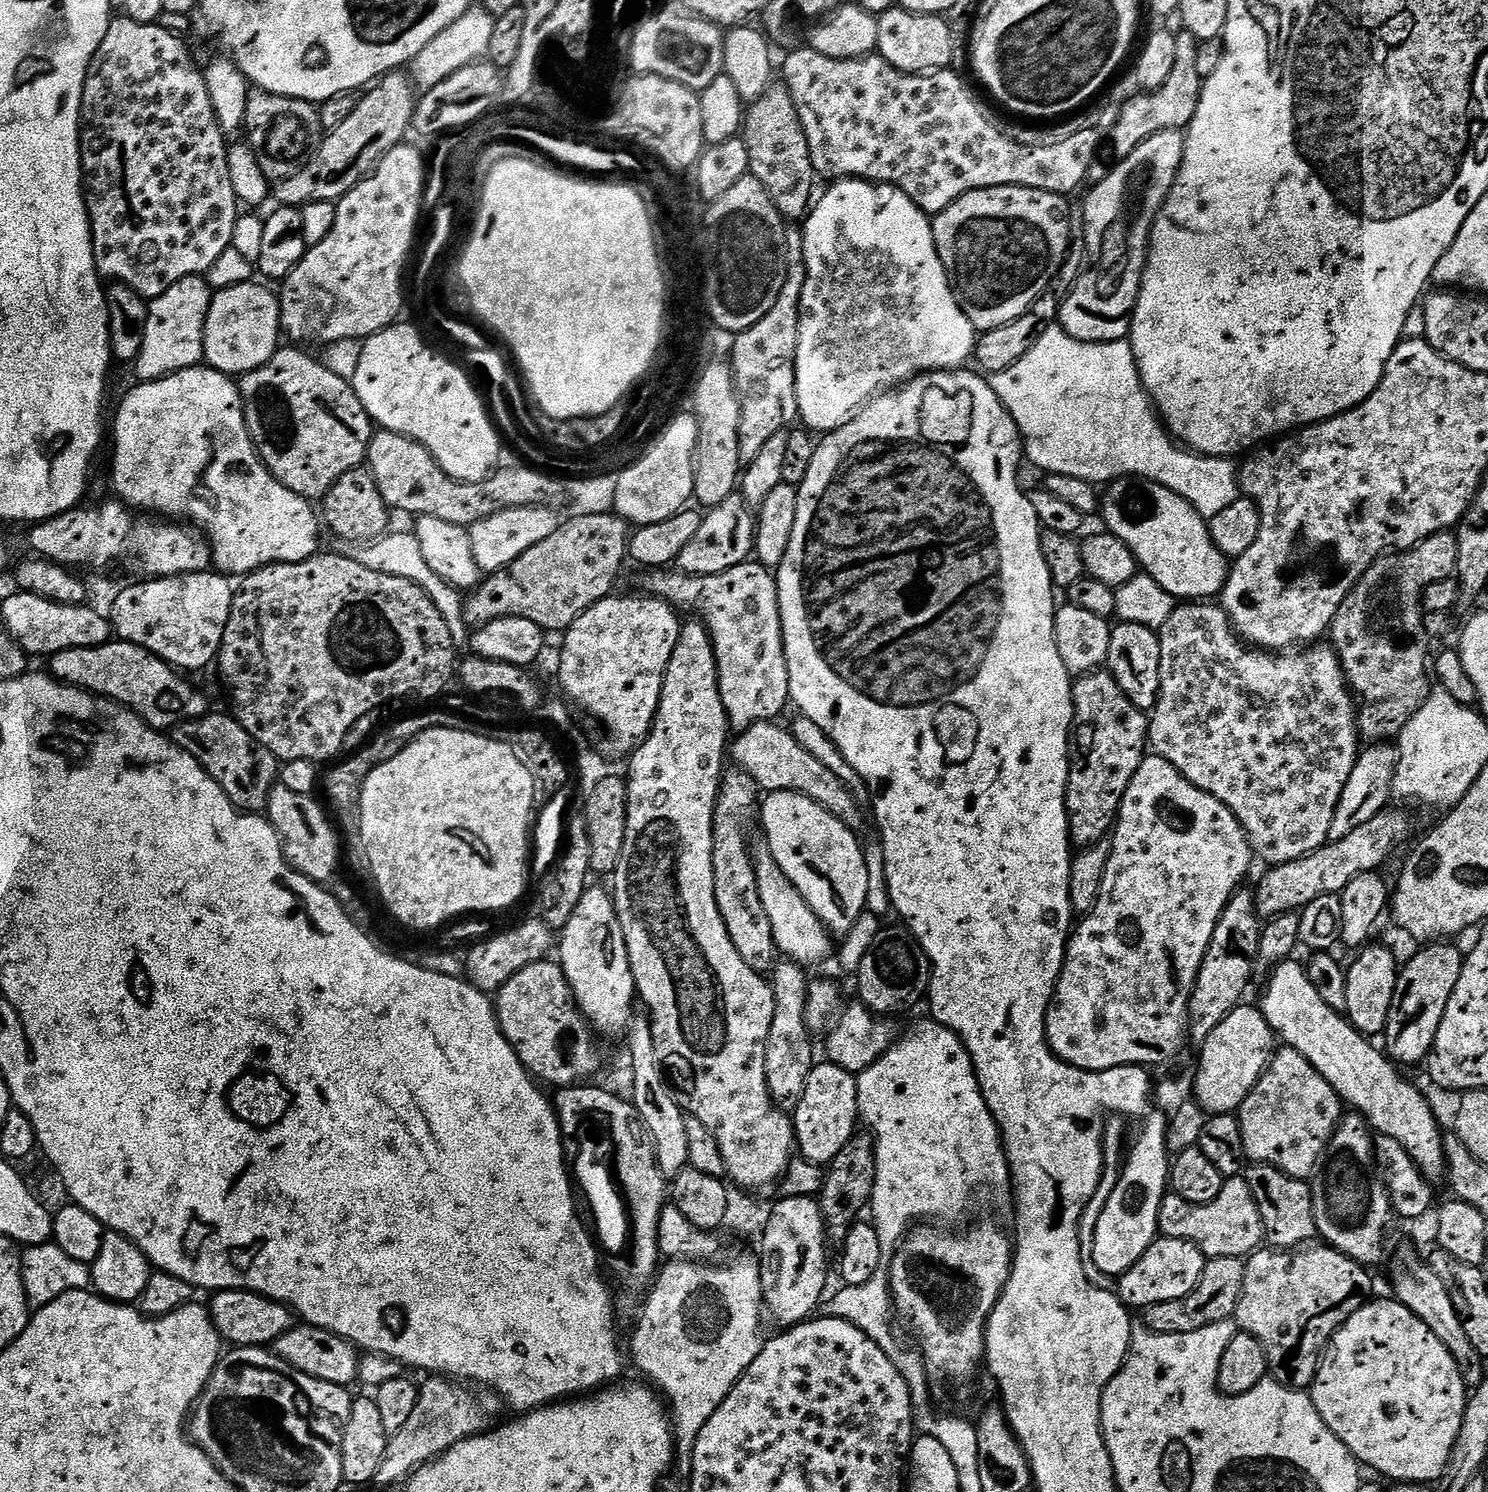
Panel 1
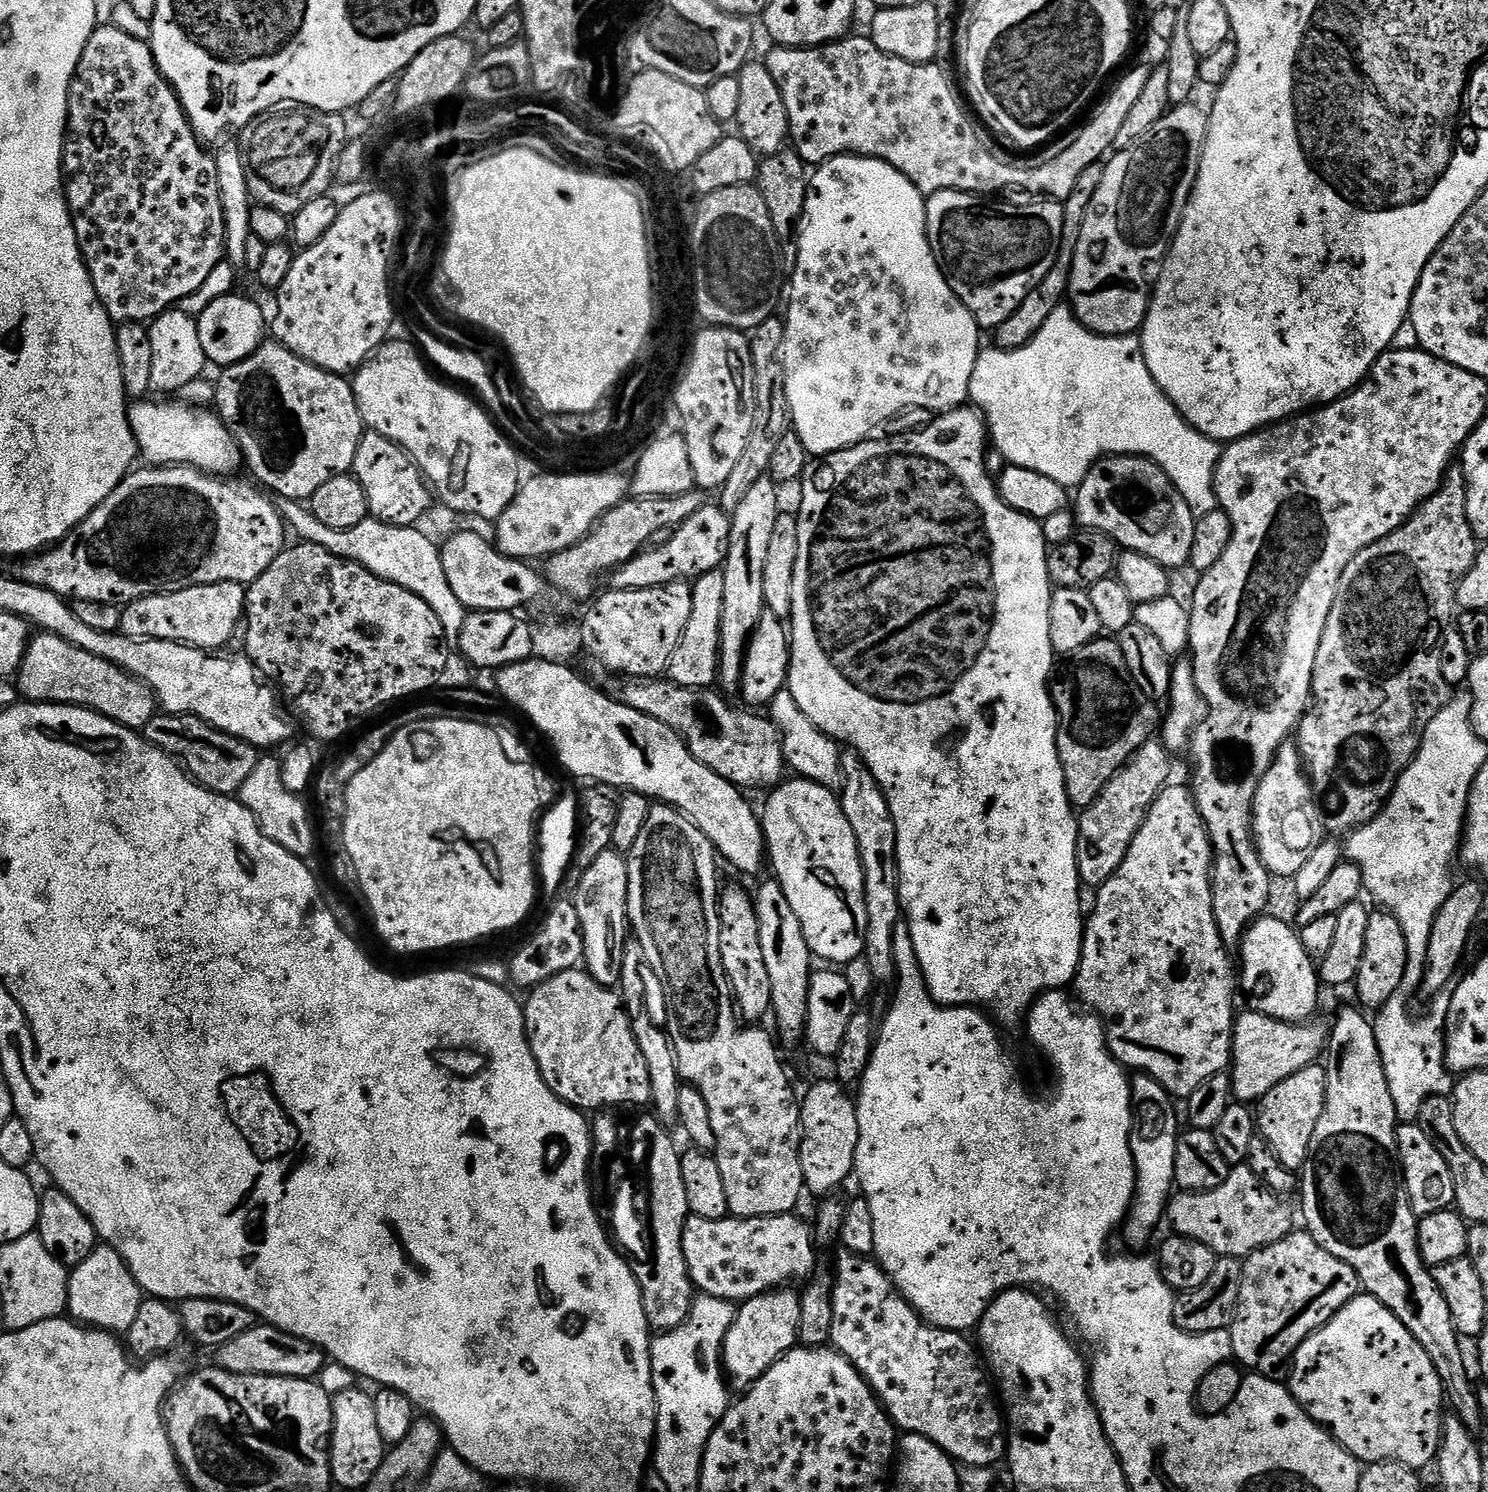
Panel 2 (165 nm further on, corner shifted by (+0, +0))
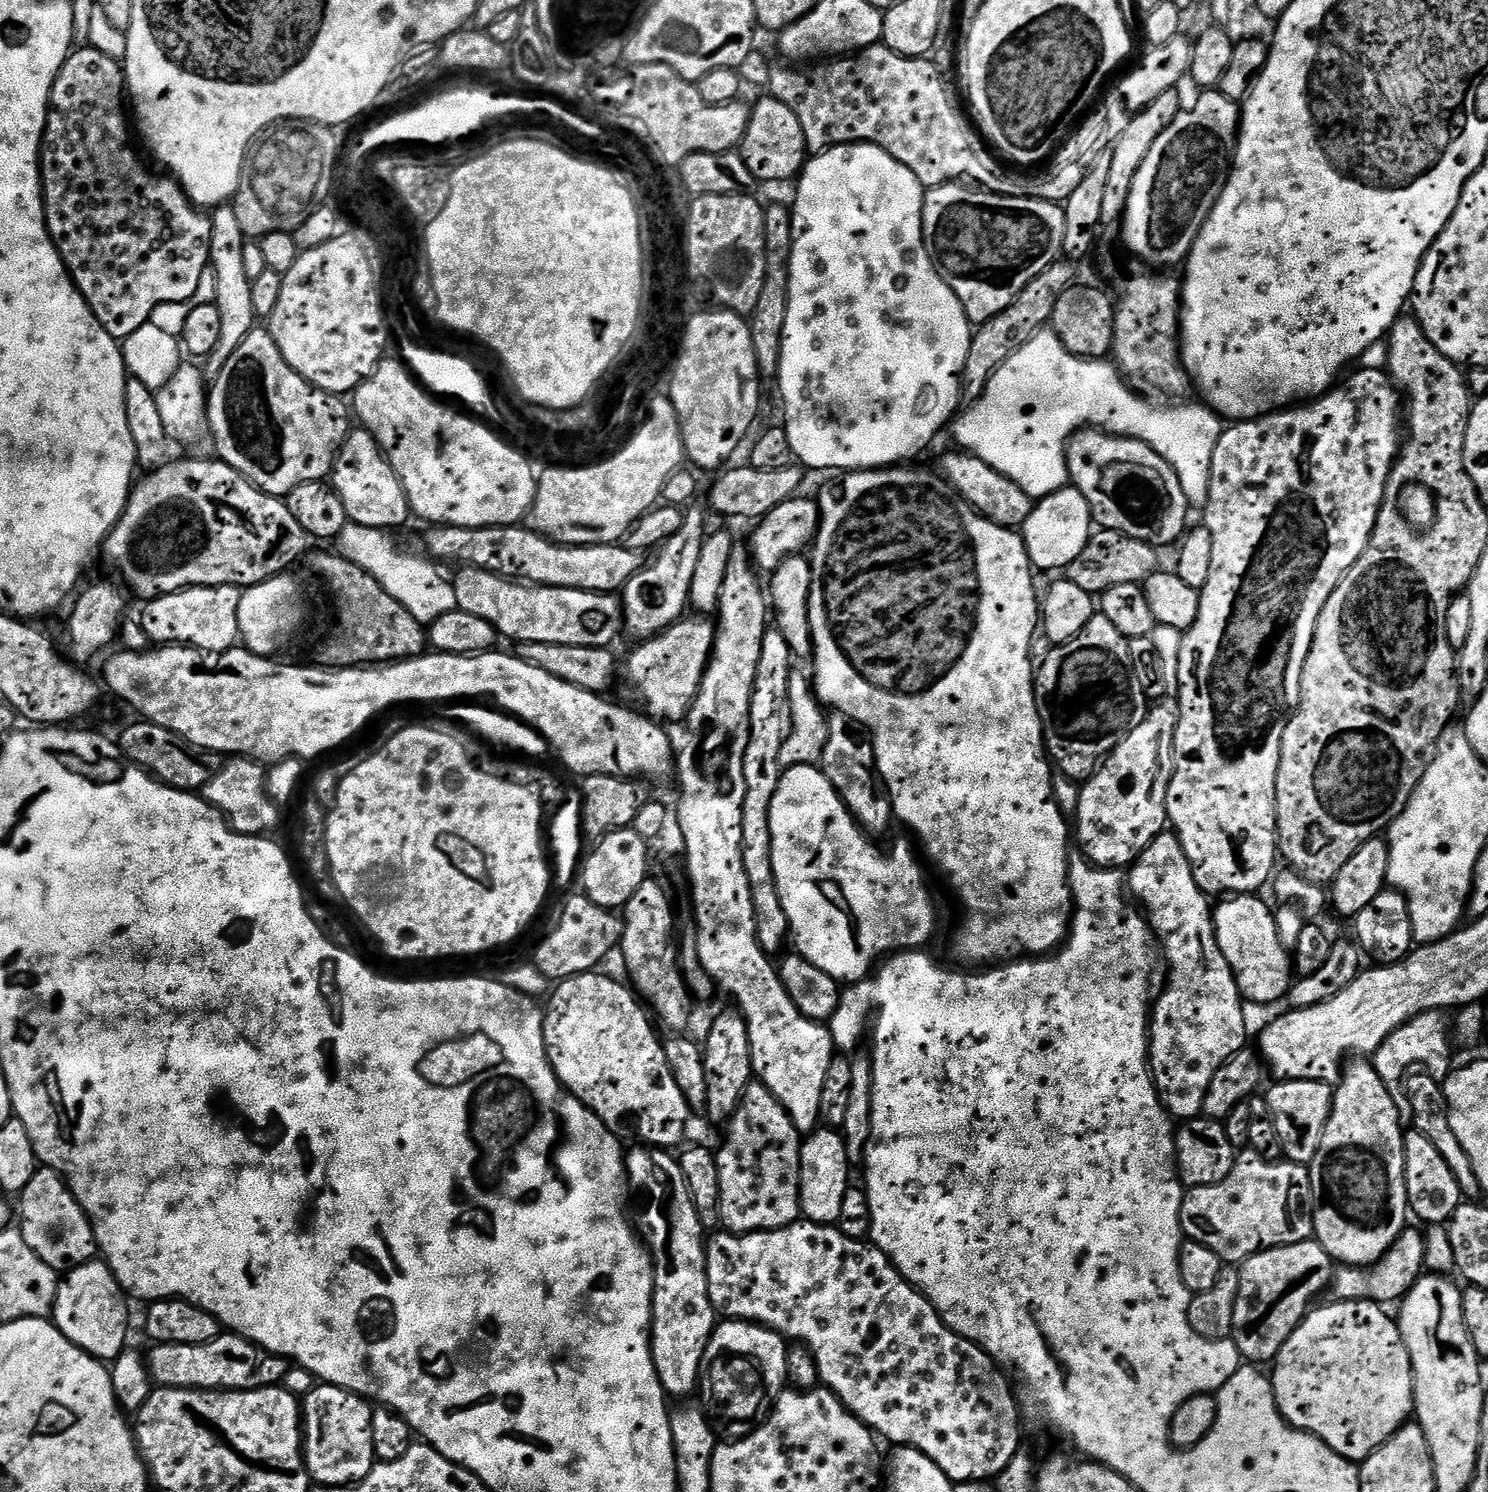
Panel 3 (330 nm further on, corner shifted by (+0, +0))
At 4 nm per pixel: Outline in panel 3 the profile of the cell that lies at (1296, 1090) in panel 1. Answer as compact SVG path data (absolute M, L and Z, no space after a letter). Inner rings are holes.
M1282 1080L1273 1085L1268 1092L1267 1115L1278 1130L1284 1156L1295 1164L1307 1166L1312 1163L1314 1154L1318 1154L1326 1122L1332 1113L1333 1085L1317 1080Z

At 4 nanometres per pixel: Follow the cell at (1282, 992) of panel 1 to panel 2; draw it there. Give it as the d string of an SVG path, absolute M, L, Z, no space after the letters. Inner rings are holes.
M1265 914L1255 920L1238 945L1238 984L1244 987L1247 1007L1251 1011L1261 1012L1275 1020L1285 1020L1288 1024L1302 1024L1315 1017L1312 1015L1320 1000L1322 981L1317 965L1302 946L1299 931L1291 923L1288 925L1272 915Z

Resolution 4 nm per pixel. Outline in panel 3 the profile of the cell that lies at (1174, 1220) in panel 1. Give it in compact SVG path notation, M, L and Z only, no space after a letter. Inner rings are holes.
M1244 1150L1222 1182L1188 1188L1180 1207L1180 1230L1187 1239L1202 1242L1228 1266L1239 1266L1262 1250L1313 1239L1312 1183L1307 1167L1293 1160L1267 1160Z

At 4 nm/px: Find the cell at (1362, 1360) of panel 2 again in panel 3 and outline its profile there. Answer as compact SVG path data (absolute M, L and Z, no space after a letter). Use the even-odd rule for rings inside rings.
M1337 1300L1328 1302L1325 1308L1320 1307L1309 1311L1276 1355L1270 1371L1274 1398L1288 1424L1303 1432L1312 1432L1326 1442L1330 1450L1342 1454L1342 1458L1362 1462L1403 1424L1409 1423L1413 1415L1414 1378L1410 1354L1406 1354L1399 1323L1393 1317L1391 1320L1381 1305L1371 1300Z

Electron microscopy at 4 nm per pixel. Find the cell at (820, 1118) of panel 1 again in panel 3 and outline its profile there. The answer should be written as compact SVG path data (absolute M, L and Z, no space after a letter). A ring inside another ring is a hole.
M820 1126L816 1131L809 1132L803 1137L800 1146L800 1210L803 1219L813 1220L816 1224L835 1225L837 1223L842 1211L843 1196L850 1187L848 1167L850 1167L850 1161L846 1142L837 1129Z

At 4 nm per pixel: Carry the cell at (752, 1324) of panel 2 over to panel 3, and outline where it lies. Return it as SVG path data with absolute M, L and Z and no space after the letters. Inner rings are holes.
M730 1319L717 1323L706 1346L702 1388L708 1391L707 1415L713 1421L725 1420L725 1437L748 1436L757 1424L767 1420L788 1384L788 1350L785 1337L762 1324Z

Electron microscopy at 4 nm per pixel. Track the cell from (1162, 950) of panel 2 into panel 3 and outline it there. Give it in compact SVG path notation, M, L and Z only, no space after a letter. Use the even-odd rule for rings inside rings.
M1165 830L1161 832L1159 836L1154 838L1154 842L1150 842L1150 846L1146 846L1146 850L1136 860L1136 863L1127 869L1126 888L1127 891L1142 905L1143 911L1147 915L1148 922L1151 924L1153 932L1156 933L1159 947L1163 949L1163 959L1164 956L1168 959L1168 985L1165 986L1164 993L1162 993L1161 996L1159 993L1159 995L1155 997L1150 1013L1148 1058L1152 1070L1152 1080L1156 1083L1156 1091L1160 1093L1160 1102L1164 1105L1169 1117L1175 1118L1180 1122L1194 1120L1203 1113L1206 1090L1210 1086L1210 1082L1214 1082L1214 1074L1218 1074L1218 1070L1222 1065L1225 1064L1231 1056L1238 1054L1249 1043L1248 1024L1244 1021L1244 1007L1246 1007L1246 1001L1244 997L1240 995L1238 982L1234 978L1234 974L1230 970L1230 966L1226 962L1226 958L1222 954L1222 950L1216 941L1216 925L1214 923L1213 905L1210 903L1209 897L1205 892L1203 892L1203 890L1201 890L1194 882L1192 864L1186 858L1186 850L1182 850L1182 842L1176 836L1175 832Z

